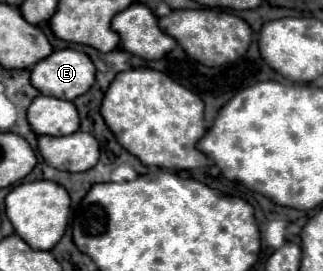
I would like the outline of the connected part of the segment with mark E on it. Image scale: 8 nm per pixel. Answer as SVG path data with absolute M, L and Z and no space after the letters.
M75 49L53 51L31 69L31 85L43 95L73 101L87 93L95 81L95 65Z

